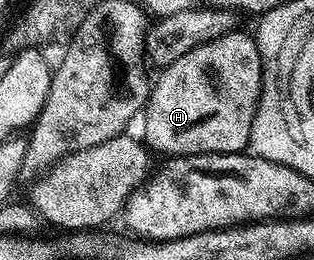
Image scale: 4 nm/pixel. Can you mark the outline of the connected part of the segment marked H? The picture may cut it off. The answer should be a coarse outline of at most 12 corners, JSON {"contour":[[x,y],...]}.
{"contour":[[258,43],[184,52],[144,107],[151,151],[241,154],[262,91]]}

